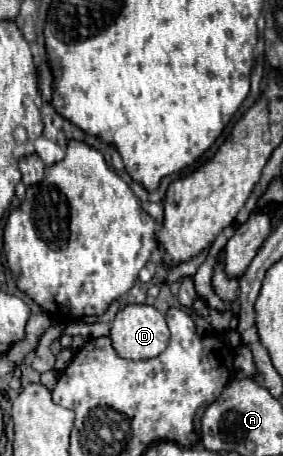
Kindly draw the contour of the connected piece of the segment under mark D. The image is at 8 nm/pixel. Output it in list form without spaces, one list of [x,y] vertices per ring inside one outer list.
[[[127,304],[123,310],[117,312],[111,324],[111,340],[121,358],[127,360],[147,360],[159,356],[169,344],[169,328],[165,322],[163,312],[149,304]]]

